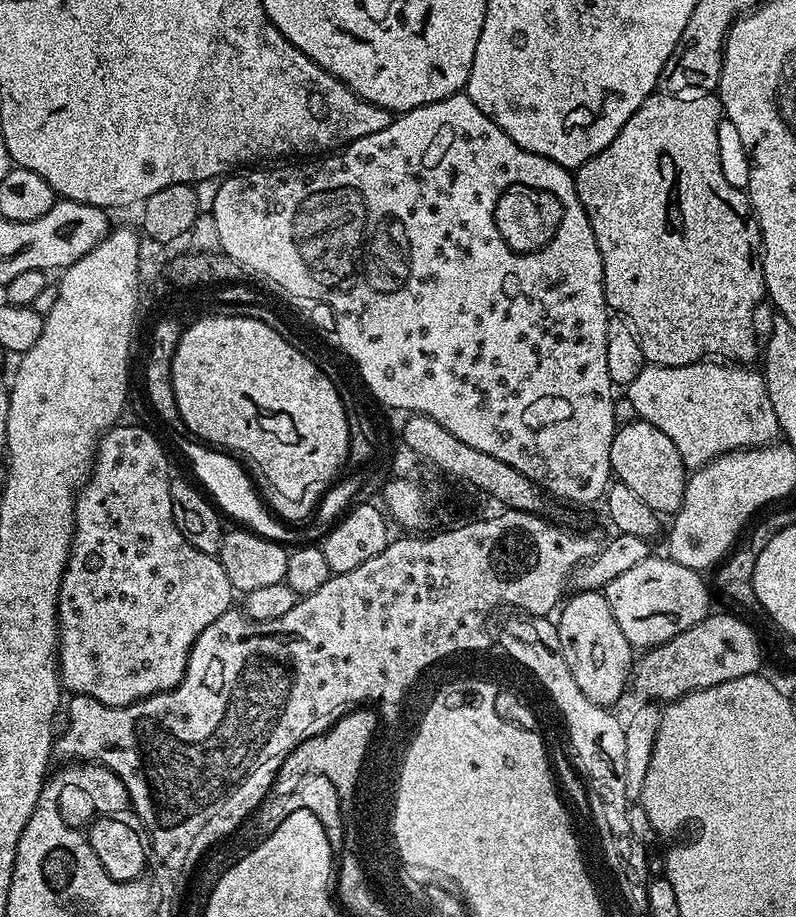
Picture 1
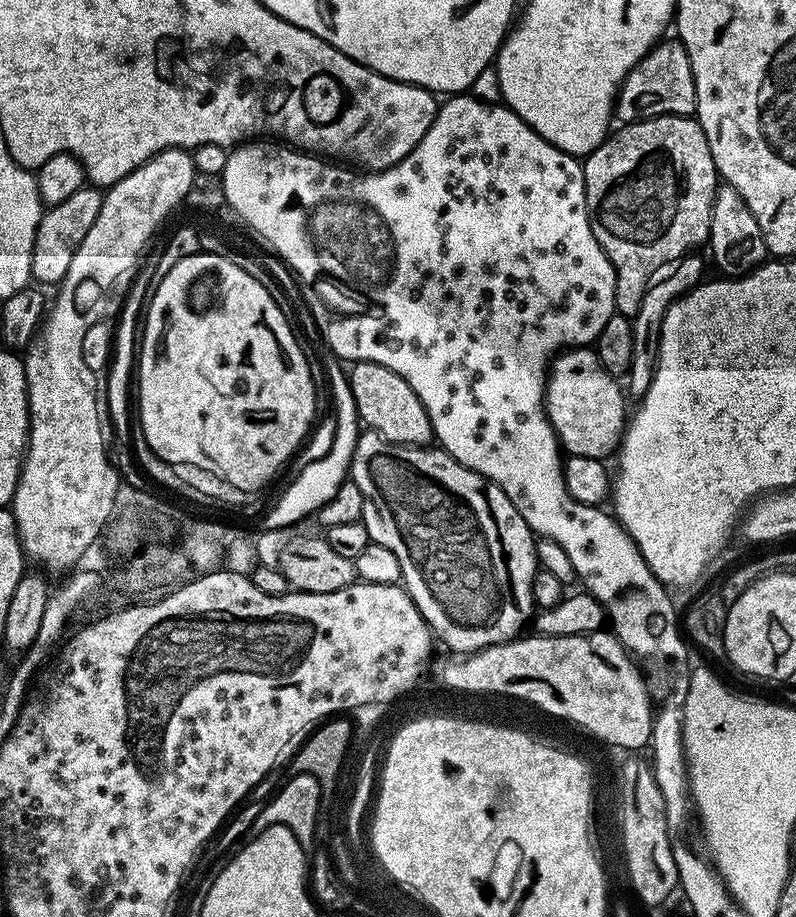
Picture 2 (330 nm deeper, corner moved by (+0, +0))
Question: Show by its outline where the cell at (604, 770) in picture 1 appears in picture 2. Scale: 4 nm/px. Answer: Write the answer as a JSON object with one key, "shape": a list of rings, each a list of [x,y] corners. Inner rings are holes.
{"shape":[[[364,430],[359,433],[357,446],[353,452],[352,465],[350,469],[350,478],[362,490],[362,502],[364,503],[364,515],[362,523],[368,531],[368,538],[371,543],[378,546],[384,546],[398,558],[401,567],[402,587],[407,592],[408,597],[418,606],[422,618],[432,629],[435,639],[440,640],[449,648],[452,654],[467,654],[477,652],[486,646],[495,644],[504,644],[507,640],[515,640],[525,631],[524,623],[531,621],[534,616],[534,605],[532,603],[532,579],[535,578],[538,571],[536,559],[537,541],[534,539],[534,533],[528,527],[528,523],[514,510],[510,498],[502,494],[494,482],[490,482],[482,474],[462,466],[452,455],[444,451],[439,446],[406,446],[405,444],[391,444],[384,440],[377,432]]]}

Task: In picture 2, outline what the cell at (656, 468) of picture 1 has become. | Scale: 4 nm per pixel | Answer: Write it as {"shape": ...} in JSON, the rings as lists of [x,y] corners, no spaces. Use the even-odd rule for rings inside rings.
{"shape":[[[591,347],[569,348],[561,351],[551,361],[548,378],[544,385],[544,410],[548,413],[550,426],[556,431],[561,449],[568,456],[581,456],[595,460],[611,457],[619,449],[620,438],[624,434],[626,423],[624,400],[626,401],[626,392],[621,381],[606,371],[598,354]]]}

